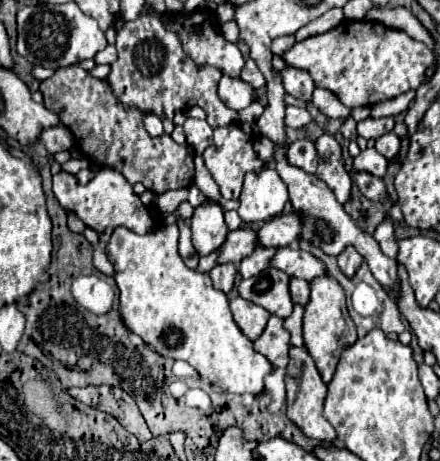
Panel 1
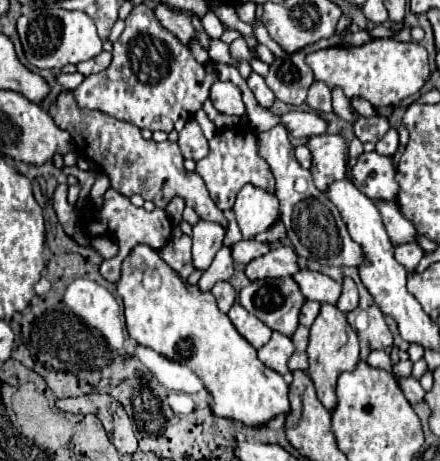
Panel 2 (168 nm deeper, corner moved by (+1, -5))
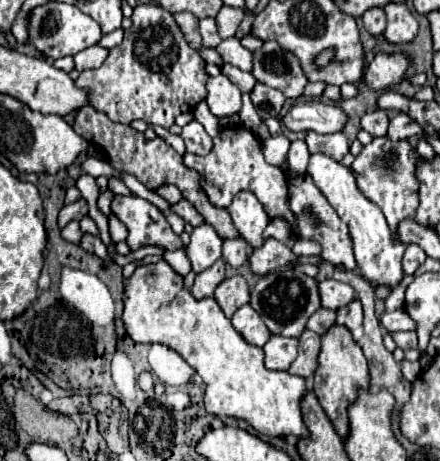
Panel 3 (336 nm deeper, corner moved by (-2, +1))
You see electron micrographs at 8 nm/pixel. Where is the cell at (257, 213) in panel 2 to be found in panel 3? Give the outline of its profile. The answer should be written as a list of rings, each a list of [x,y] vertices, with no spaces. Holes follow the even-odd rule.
[[[238,192],[228,206],[228,212],[234,220],[236,230],[246,238],[254,248],[262,246],[262,232],[270,222],[268,212],[252,192]]]

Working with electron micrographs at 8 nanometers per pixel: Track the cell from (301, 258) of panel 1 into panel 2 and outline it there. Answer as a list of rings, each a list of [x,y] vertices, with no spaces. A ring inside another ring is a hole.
[[[299,270],[293,280],[299,284],[303,296],[307,300],[315,300],[319,304],[337,304],[341,296],[341,284],[331,280],[329,276],[313,270]]]

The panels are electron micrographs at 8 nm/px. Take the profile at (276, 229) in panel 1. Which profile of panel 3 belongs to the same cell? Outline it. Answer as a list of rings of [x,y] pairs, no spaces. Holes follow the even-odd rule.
[[[244,238],[224,240],[224,246],[222,246],[222,258],[224,258],[230,266],[238,268],[238,266],[242,266],[242,264],[248,260],[248,256],[252,254],[252,250],[254,250],[254,248],[252,248]]]

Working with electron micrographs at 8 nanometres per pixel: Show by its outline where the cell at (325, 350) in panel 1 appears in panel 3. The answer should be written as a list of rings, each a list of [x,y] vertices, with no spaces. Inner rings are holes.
[[[334,324],[332,328],[328,328],[326,334],[322,334],[318,368],[314,372],[314,394],[318,396],[324,412],[328,414],[330,422],[334,424],[336,432],[342,438],[346,438],[346,434],[348,434],[346,408],[350,406],[350,402],[354,402],[356,390],[362,386],[368,386],[368,384],[370,384],[370,376],[368,376],[368,364],[362,354],[362,348],[356,344],[356,340],[352,338],[352,334],[346,326]]]

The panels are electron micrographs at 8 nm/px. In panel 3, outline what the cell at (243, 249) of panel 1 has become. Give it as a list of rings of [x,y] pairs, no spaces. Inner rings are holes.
[[[222,258],[216,260],[214,266],[206,268],[204,272],[200,272],[196,276],[196,280],[194,280],[194,286],[192,286],[194,298],[200,300],[200,298],[206,298],[206,296],[212,296],[214,290],[216,290],[216,286],[226,278],[224,272],[226,272],[226,262]]]

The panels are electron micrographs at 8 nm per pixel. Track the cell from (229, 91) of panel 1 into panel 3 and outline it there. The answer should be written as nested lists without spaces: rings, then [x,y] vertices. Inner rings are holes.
[[[220,74],[216,78],[210,78],[208,84],[208,96],[206,96],[206,104],[210,108],[210,112],[218,118],[222,116],[232,116],[238,114],[242,108],[242,100],[240,100],[240,90],[236,84],[232,84],[228,80],[228,76]]]

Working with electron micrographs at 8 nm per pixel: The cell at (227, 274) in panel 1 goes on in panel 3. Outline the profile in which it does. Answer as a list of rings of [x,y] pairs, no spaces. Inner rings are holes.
[[[232,276],[222,280],[214,292],[214,298],[224,310],[224,314],[232,316],[240,306],[244,306],[250,300],[246,280],[242,276]]]

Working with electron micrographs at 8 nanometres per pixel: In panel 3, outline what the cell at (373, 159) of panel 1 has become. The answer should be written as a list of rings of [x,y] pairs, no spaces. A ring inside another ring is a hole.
[[[382,136],[382,138],[374,138],[374,142],[364,146],[350,166],[356,176],[356,184],[360,192],[384,212],[394,240],[396,240],[398,222],[402,218],[414,216],[414,210],[418,208],[418,180],[414,178],[414,166],[418,158],[420,156],[406,140],[390,142],[386,136]]]

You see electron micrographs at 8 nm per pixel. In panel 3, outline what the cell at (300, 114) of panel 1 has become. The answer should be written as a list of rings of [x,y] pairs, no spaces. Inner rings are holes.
[[[312,100],[312,102],[296,102],[282,118],[282,124],[290,132],[314,130],[318,134],[330,134],[344,128],[346,116],[340,110],[340,106]]]

